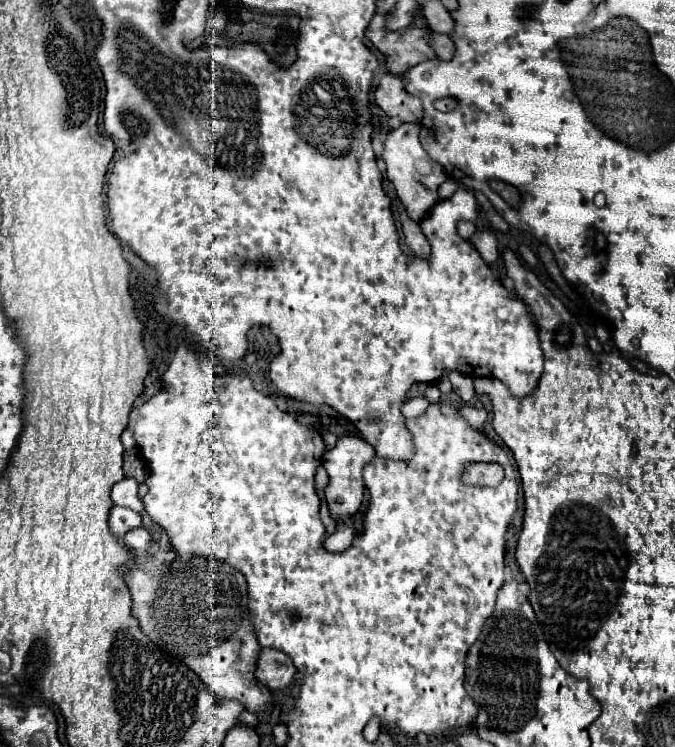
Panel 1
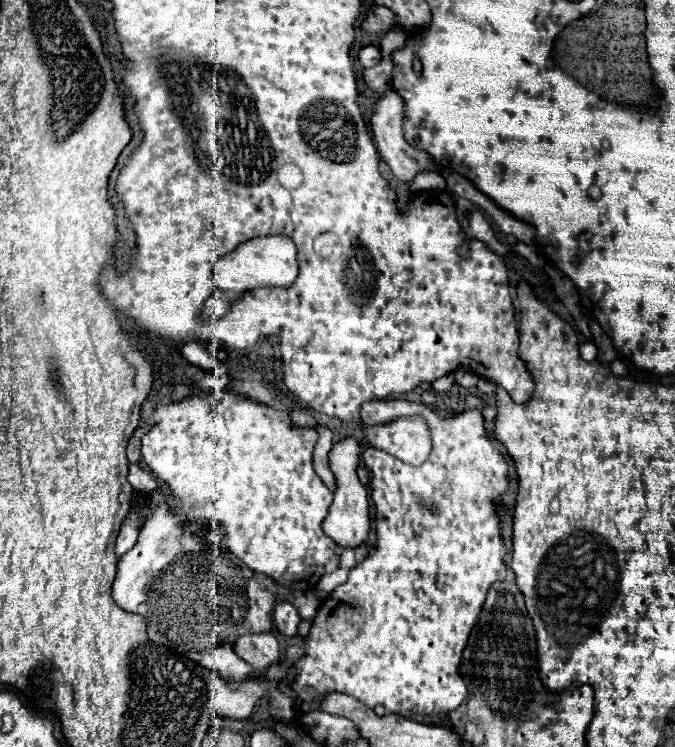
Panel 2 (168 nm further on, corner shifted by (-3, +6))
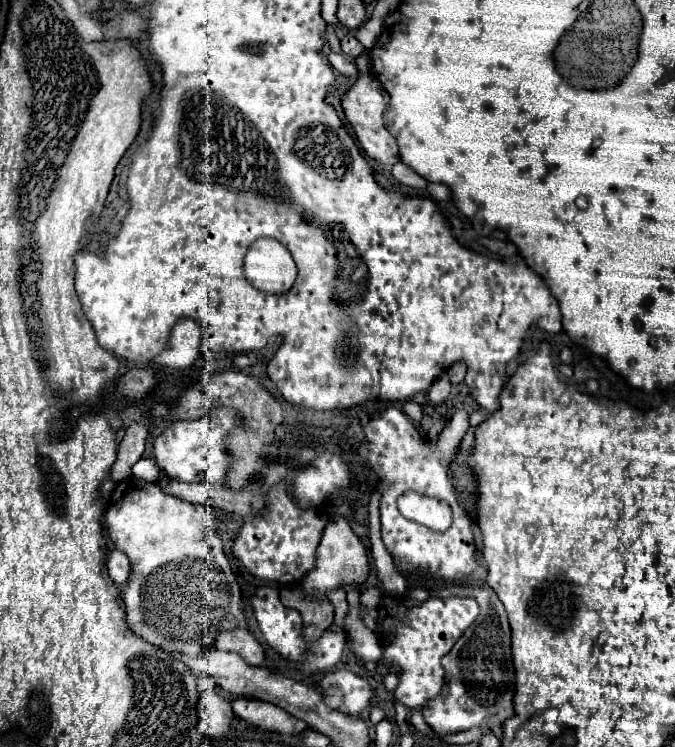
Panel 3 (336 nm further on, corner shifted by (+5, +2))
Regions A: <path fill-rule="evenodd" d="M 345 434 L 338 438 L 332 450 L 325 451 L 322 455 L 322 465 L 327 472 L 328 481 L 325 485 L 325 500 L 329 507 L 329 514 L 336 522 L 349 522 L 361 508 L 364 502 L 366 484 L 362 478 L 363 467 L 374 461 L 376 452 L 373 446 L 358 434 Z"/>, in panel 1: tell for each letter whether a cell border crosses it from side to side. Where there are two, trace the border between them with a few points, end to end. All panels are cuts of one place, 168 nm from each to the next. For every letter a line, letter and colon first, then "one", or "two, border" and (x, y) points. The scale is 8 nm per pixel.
A: one

